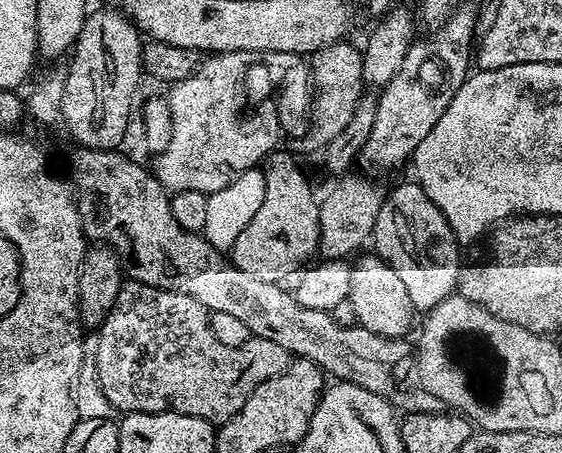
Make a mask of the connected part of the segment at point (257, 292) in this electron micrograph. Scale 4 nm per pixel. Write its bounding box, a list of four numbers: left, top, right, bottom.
[67,146,443,414]

